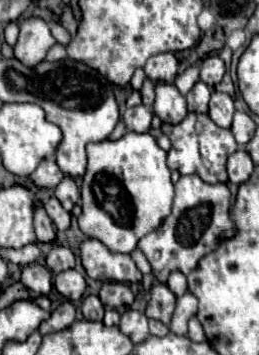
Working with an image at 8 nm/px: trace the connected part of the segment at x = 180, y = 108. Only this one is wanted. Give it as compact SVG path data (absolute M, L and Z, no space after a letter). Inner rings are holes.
M157 83L155 85L155 105L153 113L167 125L179 125L187 117L187 103L185 97L177 91L175 85Z

